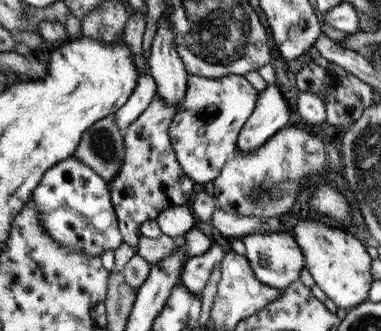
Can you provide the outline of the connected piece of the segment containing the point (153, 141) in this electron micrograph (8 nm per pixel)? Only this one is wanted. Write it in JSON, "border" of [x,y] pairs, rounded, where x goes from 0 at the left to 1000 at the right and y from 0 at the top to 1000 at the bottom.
{"border":[[[404,287],[388,329],[333,384],[323,414],[328,453],[320,505],[286,556],[286,574],[320,722],[352,752],[360,752],[370,719],[373,674],[407,665],[420,637],[441,625],[496,619],[509,577],[509,544],[472,508],[444,420],[444,372],[462,335],[465,326],[451,317],[441,323],[420,287]]]}

